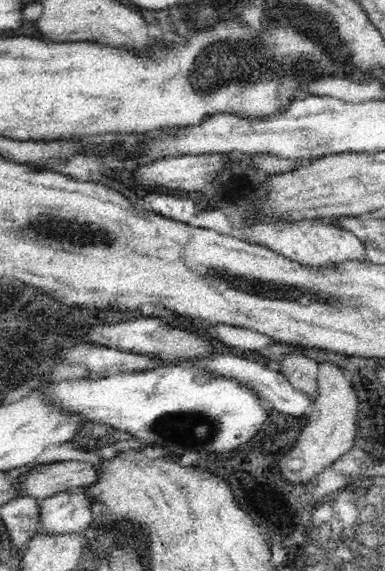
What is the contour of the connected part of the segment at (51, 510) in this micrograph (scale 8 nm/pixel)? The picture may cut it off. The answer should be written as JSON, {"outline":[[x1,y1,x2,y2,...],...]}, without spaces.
{"outline":[[86,486,74,489,66,489,54,492,54,494,44,499,40,505,40,529,38,532,49,533,74,533,87,530,92,521,91,506,93,495,86,492]]}

